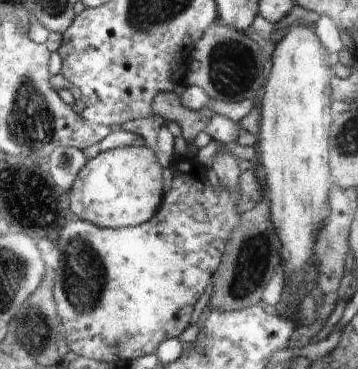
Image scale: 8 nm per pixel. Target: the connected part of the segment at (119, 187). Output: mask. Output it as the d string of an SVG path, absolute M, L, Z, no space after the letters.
M146 145L101 151L77 174L71 190L71 210L91 224L105 228L147 223L163 204L163 169Z

